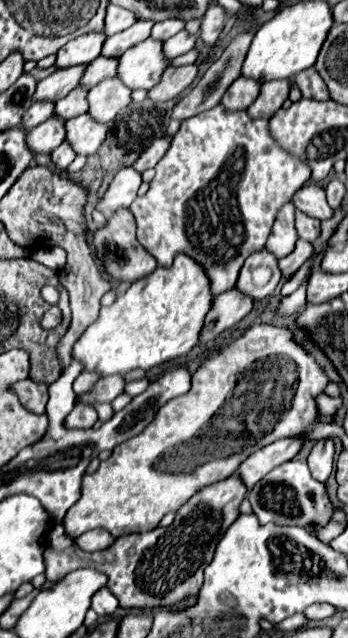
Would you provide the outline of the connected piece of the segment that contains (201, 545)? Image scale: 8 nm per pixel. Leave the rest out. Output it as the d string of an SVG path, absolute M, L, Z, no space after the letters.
M230 475L218 483L202 487L198 493L194 493L178 511L166 529L154 529L148 533L134 533L134 535L124 535L116 539L114 545L110 545L104 551L96 553L84 553L70 537L66 537L62 525L54 525L46 537L46 549L44 549L44 565L46 565L46 579L56 581L62 579L66 573L80 569L80 567L92 567L100 573L108 575L108 589L112 589L114 597L120 601L122 609L160 609L160 607L170 607L186 597L196 597L202 585L202 573L206 565L212 561L214 551L218 541L224 537L228 527L238 519L240 503L246 497L246 485L242 483L240 475Z

